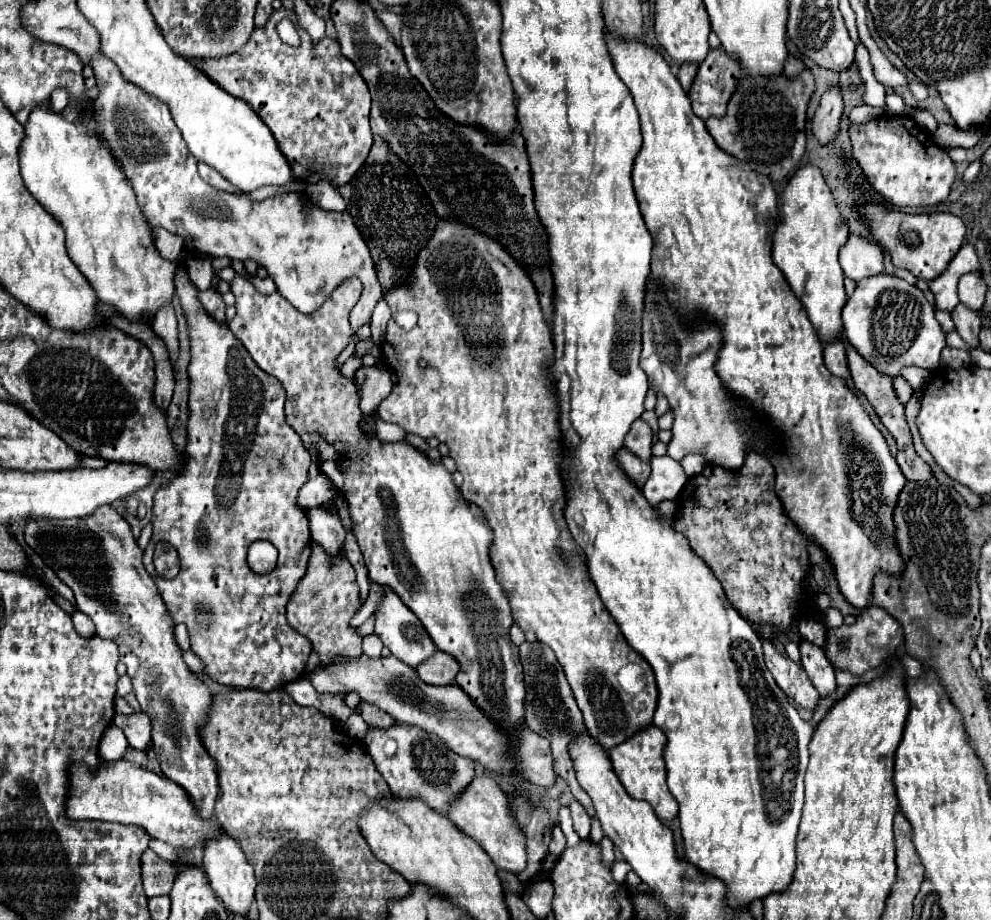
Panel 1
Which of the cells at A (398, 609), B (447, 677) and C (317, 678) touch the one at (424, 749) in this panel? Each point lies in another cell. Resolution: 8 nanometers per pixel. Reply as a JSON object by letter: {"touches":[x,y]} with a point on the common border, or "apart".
{"A":"apart","B":"apart","C":{"touches":[440,738]}}

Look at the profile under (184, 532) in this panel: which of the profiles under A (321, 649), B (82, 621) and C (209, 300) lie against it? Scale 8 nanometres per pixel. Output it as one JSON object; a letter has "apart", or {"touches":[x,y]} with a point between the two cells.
{"A":{"touches":[288,601]},"B":"apart","C":{"touches":[206,313]}}

